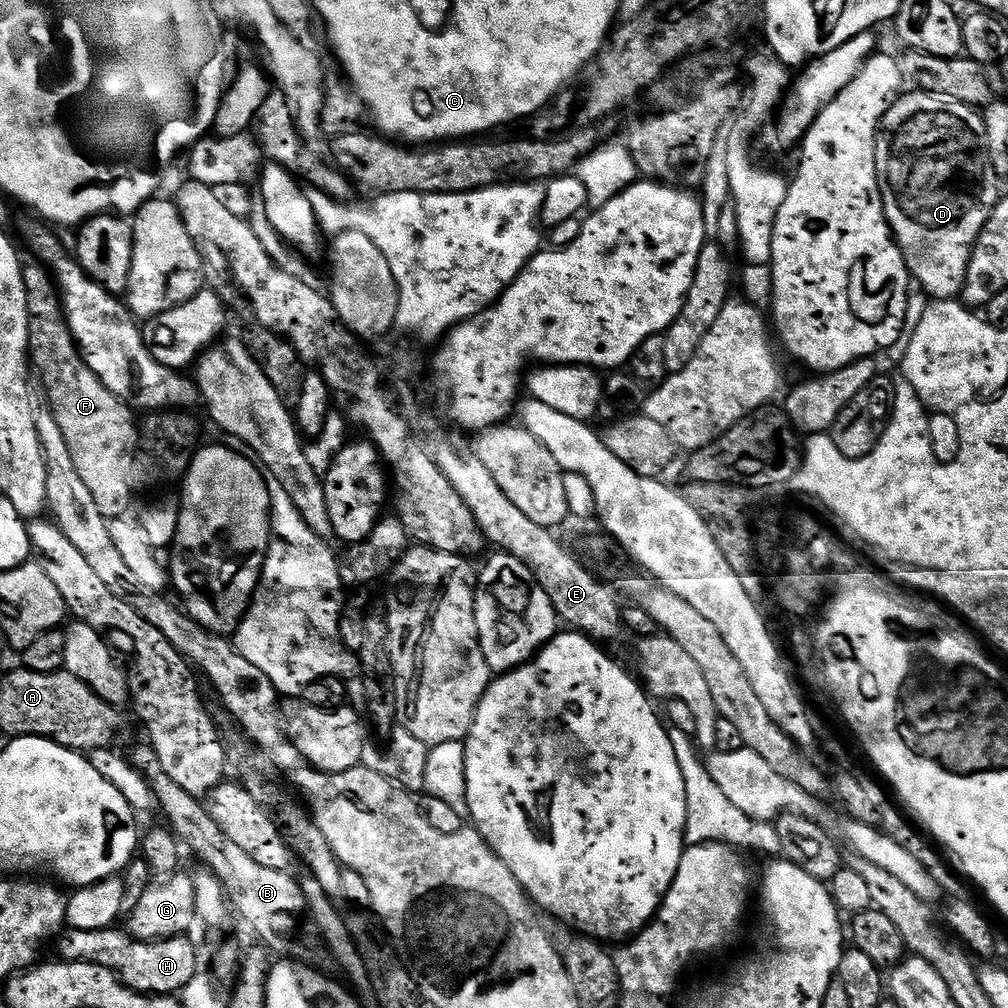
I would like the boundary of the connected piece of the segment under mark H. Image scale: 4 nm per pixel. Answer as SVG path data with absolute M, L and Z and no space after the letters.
M113 926L102 930L74 928L65 931L58 943L65 961L85 960L106 966L118 973L120 981L135 992L144 992L147 996L170 996L183 993L190 978L201 971L196 948L188 939L187 935L182 935L169 940L138 940L123 927Z

